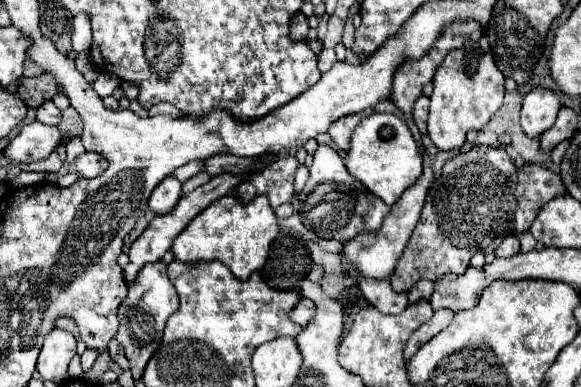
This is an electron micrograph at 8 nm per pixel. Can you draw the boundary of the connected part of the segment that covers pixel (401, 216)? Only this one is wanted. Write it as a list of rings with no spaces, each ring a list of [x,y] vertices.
[[[424,153],[424,173],[420,175],[420,179],[404,191],[404,195],[400,197],[400,201],[396,201],[396,205],[392,205],[388,217],[384,219],[380,231],[374,231],[374,233],[362,233],[360,237],[354,237],[352,241],[348,241],[344,245],[344,255],[348,259],[348,263],[356,269],[356,273],[364,279],[390,279],[394,269],[396,269],[396,263],[404,251],[404,245],[408,243],[418,219],[420,219],[420,211],[424,207],[424,197],[426,197],[426,191],[432,183],[432,169],[430,169],[430,163],[426,159],[426,153]]]

